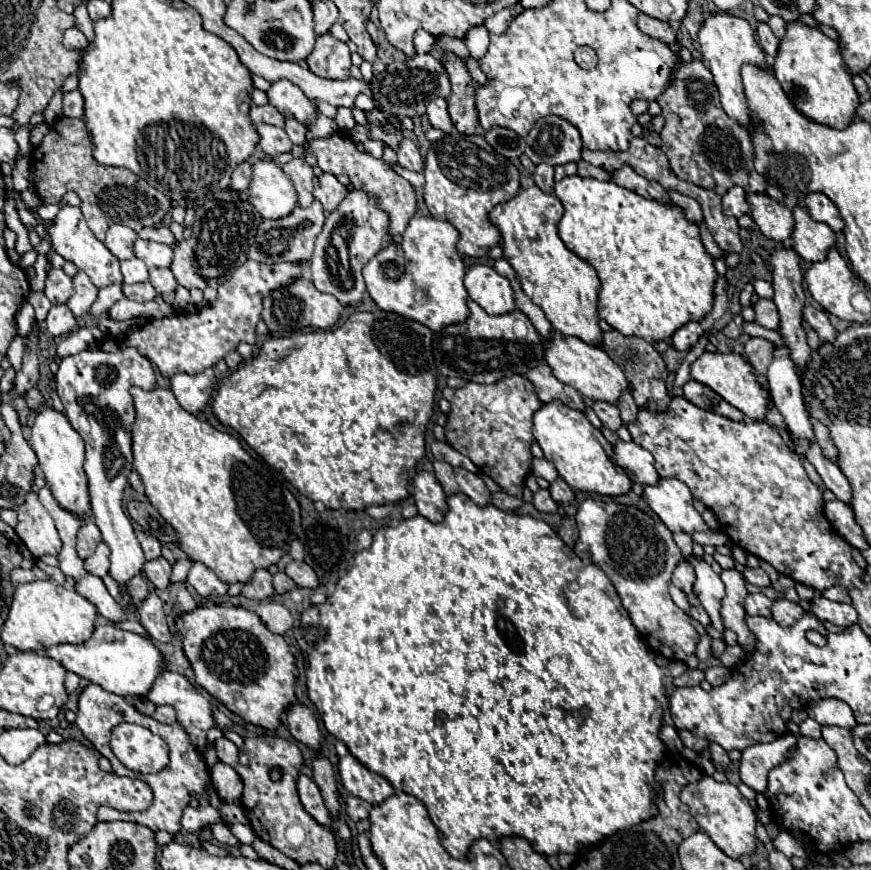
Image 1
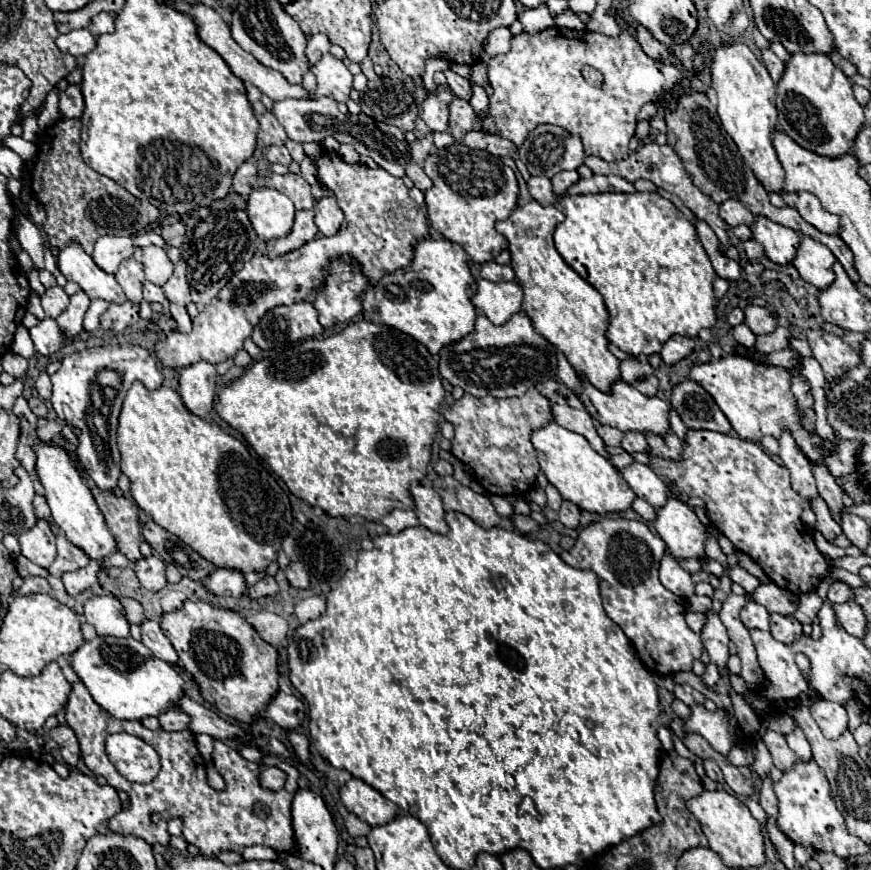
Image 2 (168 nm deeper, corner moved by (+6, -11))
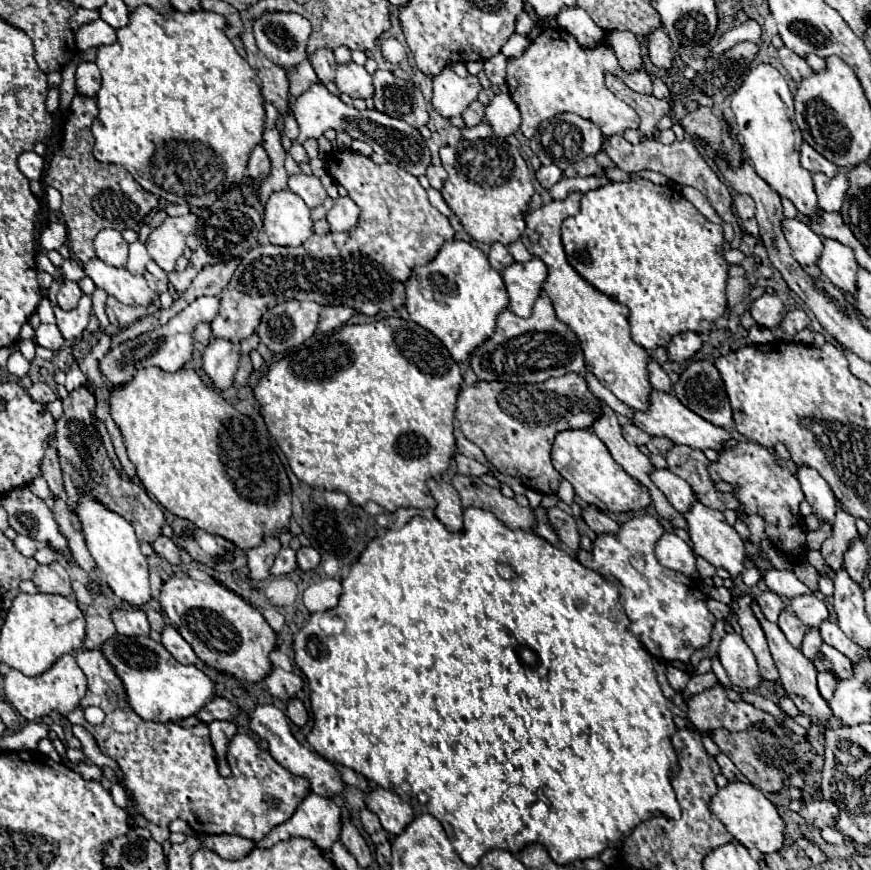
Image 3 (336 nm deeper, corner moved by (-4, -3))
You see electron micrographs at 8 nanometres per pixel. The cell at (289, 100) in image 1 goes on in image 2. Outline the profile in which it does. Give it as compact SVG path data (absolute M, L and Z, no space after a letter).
M326 96L300 98L300 100L286 98L280 102L274 102L272 114L278 118L278 122L284 126L288 138L294 142L322 142L326 136L332 134L340 144L354 146L360 156L372 158L380 168L384 168L392 176L404 178L406 176L404 168L412 160L404 132L398 130L396 126L378 124L376 120L372 120L366 114L358 114L358 118L352 114L342 114L336 104L338 102L334 98L326 98Z

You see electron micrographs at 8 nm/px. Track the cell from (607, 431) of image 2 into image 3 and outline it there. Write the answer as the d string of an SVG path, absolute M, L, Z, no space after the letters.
M634 424L622 426L622 434L624 434L624 438L626 438L628 444L636 444L636 446L642 446L642 444L646 444L652 438L646 432L642 432L640 428L636 428Z

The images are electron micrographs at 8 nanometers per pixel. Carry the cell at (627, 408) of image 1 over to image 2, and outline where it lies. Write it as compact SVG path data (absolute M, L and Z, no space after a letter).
M630 432L630 434L626 434L624 440L622 440L622 448L624 448L628 454L634 454L634 452L646 452L646 450L648 450L648 442L646 442L644 434Z

